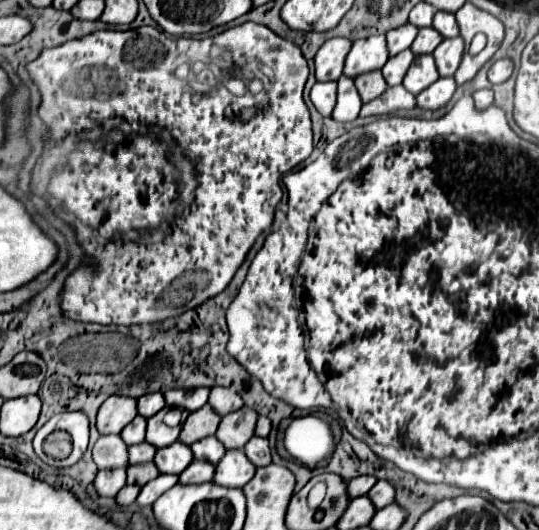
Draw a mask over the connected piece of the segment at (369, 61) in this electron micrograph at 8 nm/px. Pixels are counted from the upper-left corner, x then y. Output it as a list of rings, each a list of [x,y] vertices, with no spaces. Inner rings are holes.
[[[373,35],[367,39],[357,39],[345,59],[343,73],[347,77],[357,77],[361,73],[369,73],[381,69],[389,59],[385,35]]]

